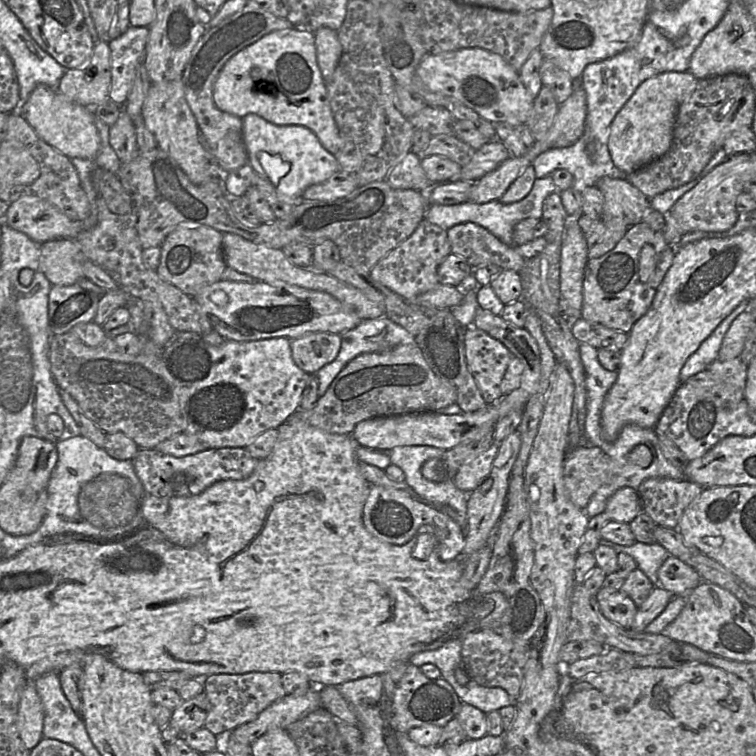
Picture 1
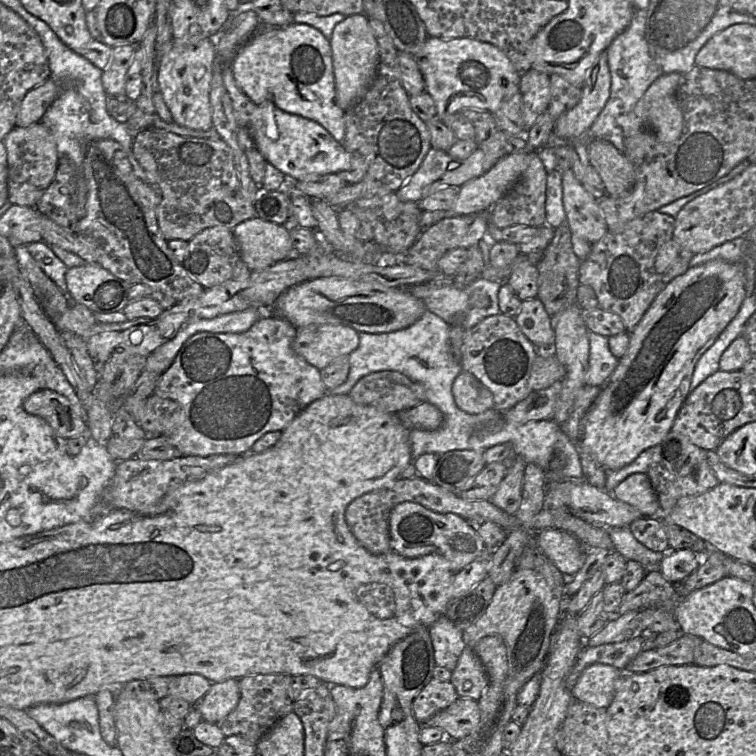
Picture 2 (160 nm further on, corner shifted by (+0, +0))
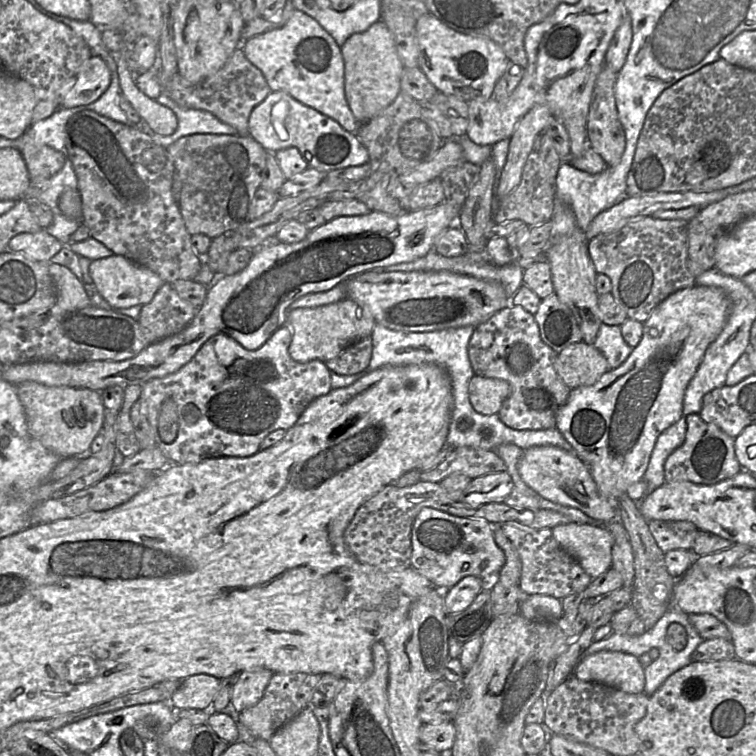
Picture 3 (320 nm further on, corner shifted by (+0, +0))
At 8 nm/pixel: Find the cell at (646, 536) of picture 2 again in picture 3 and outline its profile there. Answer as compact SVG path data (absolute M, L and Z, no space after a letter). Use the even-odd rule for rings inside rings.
M649 521L649 530L657 545L666 553L670 550L691 550L699 529L689 521Z

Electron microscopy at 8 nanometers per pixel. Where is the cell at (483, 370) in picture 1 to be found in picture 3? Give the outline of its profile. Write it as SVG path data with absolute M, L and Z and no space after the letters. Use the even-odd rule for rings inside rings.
M510 305L477 325L468 345L469 360L476 374L509 383L511 393L498 415L507 426L518 430L556 428L556 412L571 391L554 368L557 355L541 339L534 314L522 306Z

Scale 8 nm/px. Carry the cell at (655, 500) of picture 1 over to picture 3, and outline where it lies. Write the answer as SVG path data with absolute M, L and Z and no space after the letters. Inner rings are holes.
M699 413L689 415L686 422L684 443L665 461L665 483L689 481L695 484L711 485L731 478L742 471L735 455L735 438L726 434L717 425L703 421Z

